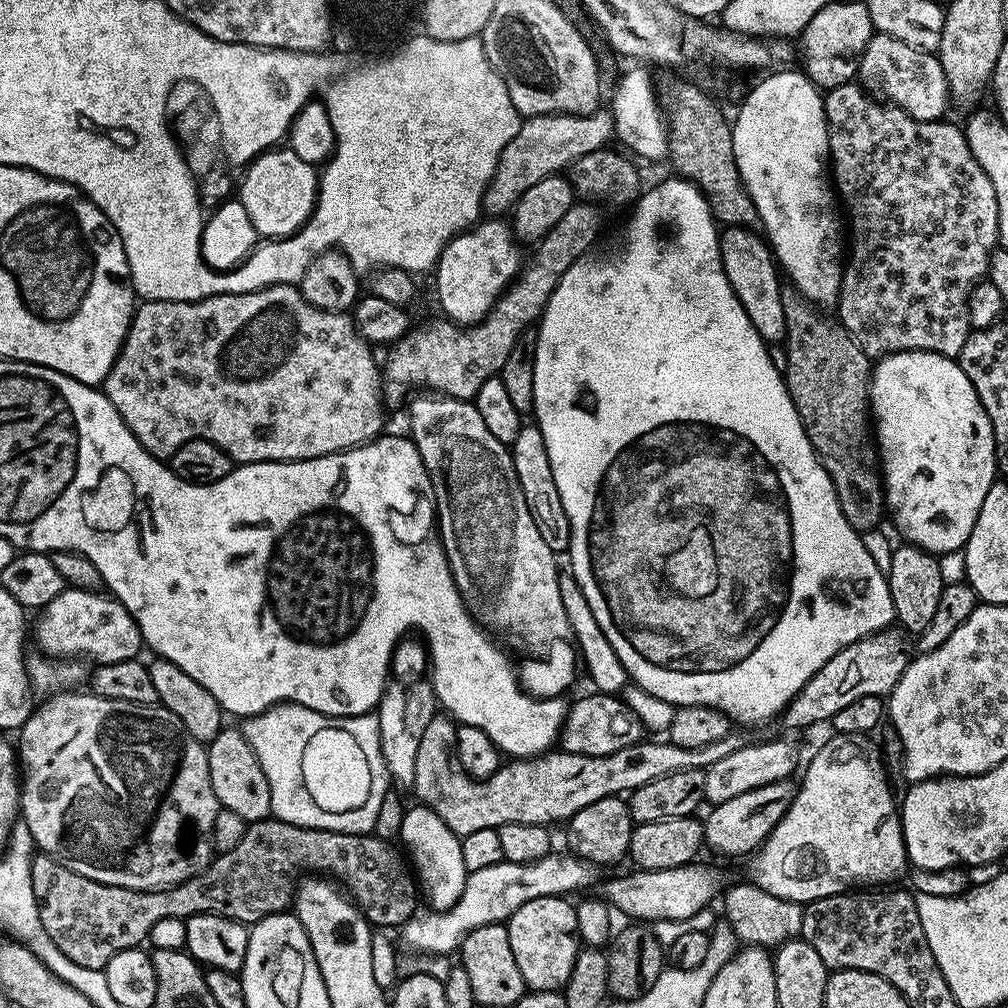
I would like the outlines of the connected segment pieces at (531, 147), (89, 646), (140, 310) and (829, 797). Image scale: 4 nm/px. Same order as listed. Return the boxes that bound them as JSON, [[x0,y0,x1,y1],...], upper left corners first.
[[483,110,613,218],[36,587,145,665],[102,284,386,465],[748,734,909,906]]

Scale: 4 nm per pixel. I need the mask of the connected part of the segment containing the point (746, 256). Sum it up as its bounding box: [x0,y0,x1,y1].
[720,227,786,342]

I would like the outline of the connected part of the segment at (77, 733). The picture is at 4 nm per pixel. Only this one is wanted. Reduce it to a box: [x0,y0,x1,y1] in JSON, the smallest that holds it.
[18,690,221,892]

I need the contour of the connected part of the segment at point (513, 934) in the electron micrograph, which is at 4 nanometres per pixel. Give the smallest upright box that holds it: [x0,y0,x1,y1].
[507,896,582,992]

